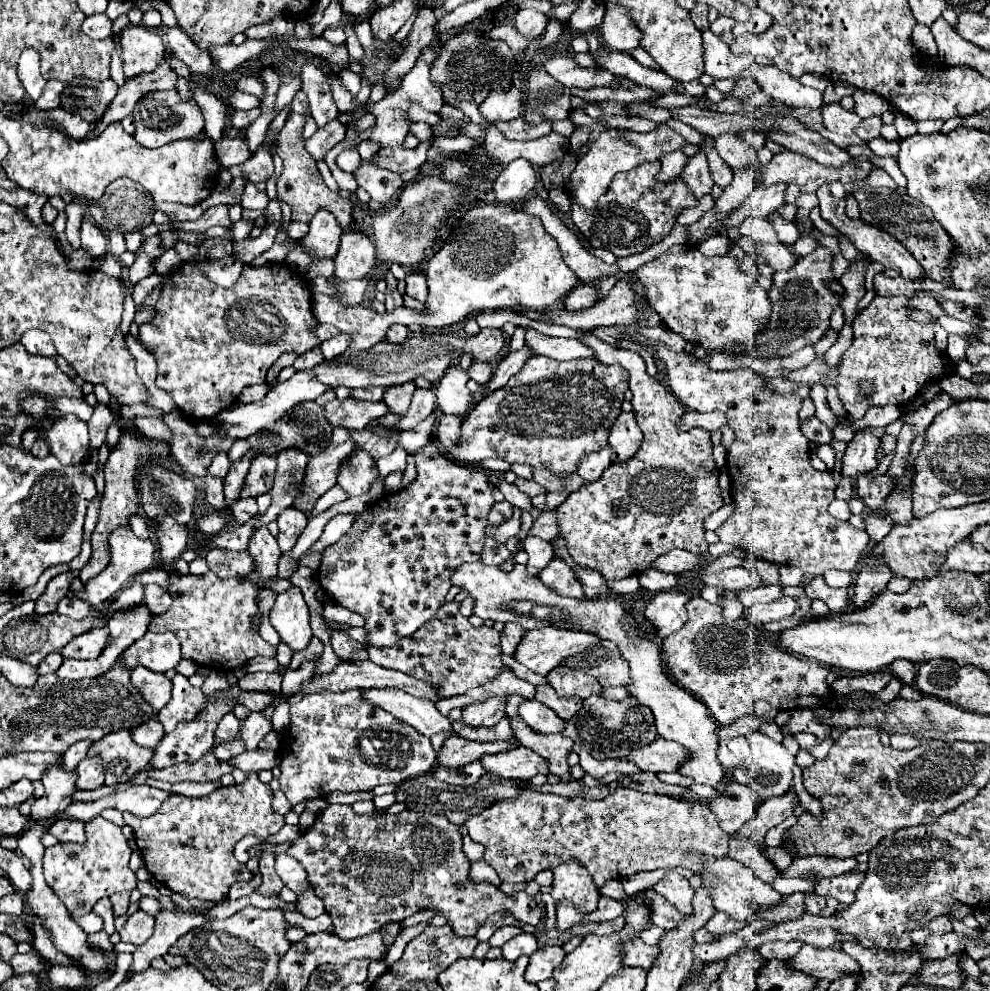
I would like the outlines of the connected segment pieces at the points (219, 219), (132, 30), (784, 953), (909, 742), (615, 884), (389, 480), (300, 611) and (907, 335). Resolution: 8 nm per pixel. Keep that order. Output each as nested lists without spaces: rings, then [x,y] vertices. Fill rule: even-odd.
[[[215,205],[215,207],[209,207],[199,219],[195,219],[195,221],[177,221],[177,223],[171,223],[171,227],[177,229],[177,231],[185,231],[185,233],[203,233],[205,229],[209,229],[213,225],[229,227],[231,219],[229,219],[227,211],[229,211],[229,205]]]
[[[127,25],[119,35],[121,59],[125,77],[135,77],[143,71],[153,71],[165,57],[165,45],[157,31],[141,25]]]
[[[773,941],[773,943],[765,943],[765,945],[761,945],[759,947],[759,953],[769,961],[769,959],[789,959],[789,957],[793,957],[797,951],[799,951],[799,947],[801,947],[803,943],[799,943],[799,941],[791,941],[791,943],[785,943],[785,941]]]
[[[893,733],[891,735],[891,747],[894,749],[913,749],[917,747],[919,741],[915,737],[907,737],[907,735],[899,735],[899,733]]]
[[[618,879],[607,881],[600,889],[600,894],[617,900],[624,900],[628,897],[624,891],[621,881]]]
[[[391,473],[385,477],[385,493],[397,493],[403,489],[403,473]]]
[[[291,585],[287,591],[277,595],[275,607],[271,609],[271,625],[293,651],[301,651],[309,645],[313,637],[309,625],[309,607],[299,587]]]
[[[875,297],[871,301],[871,305],[863,311],[859,311],[859,315],[855,317],[853,323],[853,343],[851,347],[843,353],[841,357],[841,365],[839,365],[839,377],[837,377],[837,393],[839,399],[843,401],[845,409],[853,415],[853,417],[863,417],[867,413],[869,407],[873,405],[903,405],[909,403],[919,391],[921,385],[927,381],[939,381],[941,377],[951,373],[951,363],[947,357],[943,357],[937,349],[935,349],[935,335],[933,335],[933,325],[935,319],[927,321],[927,323],[919,323],[915,319],[911,319],[911,307],[909,307],[909,297]],[[861,381],[871,381],[873,383],[873,393],[871,395],[863,395],[859,389]]]

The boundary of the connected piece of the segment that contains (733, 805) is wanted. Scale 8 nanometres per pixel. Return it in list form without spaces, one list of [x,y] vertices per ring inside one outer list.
[[[729,783],[727,791],[709,803],[711,811],[717,815],[719,825],[727,833],[735,833],[745,821],[749,821],[755,815],[755,809],[759,805],[759,797],[741,783]]]

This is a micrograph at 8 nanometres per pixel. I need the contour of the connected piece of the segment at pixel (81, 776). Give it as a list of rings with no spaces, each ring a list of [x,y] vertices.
[[[83,759],[75,771],[79,791],[93,791],[103,785],[103,765],[99,759]]]

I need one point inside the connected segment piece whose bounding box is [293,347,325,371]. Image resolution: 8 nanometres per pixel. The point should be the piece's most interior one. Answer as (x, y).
(314, 357)

